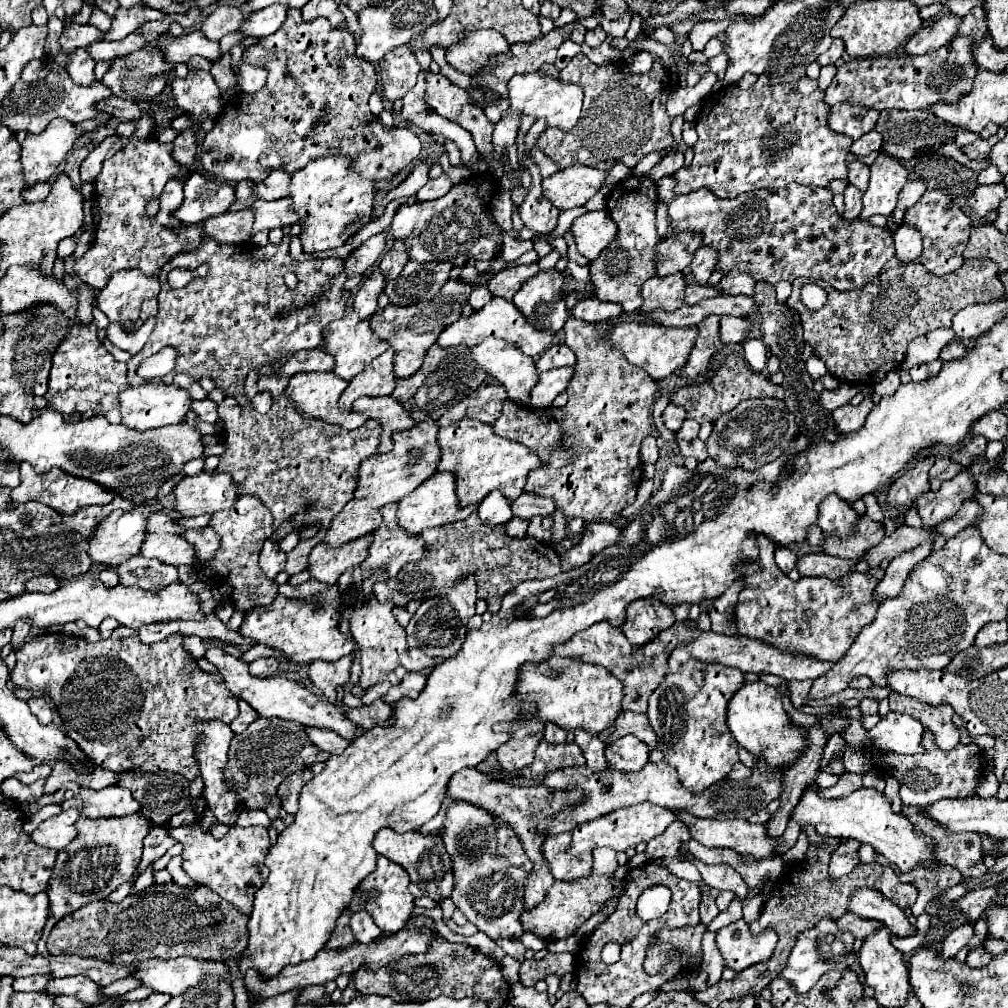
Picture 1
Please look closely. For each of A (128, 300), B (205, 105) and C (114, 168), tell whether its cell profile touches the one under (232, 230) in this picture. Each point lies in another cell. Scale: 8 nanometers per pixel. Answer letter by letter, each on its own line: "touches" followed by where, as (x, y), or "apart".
A: apart
B: apart
C: touches (203, 229)

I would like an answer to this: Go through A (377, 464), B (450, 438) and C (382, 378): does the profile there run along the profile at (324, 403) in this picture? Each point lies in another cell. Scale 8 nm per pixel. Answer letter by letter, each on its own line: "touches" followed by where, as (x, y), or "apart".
A: apart
B: apart
C: touches (341, 397)

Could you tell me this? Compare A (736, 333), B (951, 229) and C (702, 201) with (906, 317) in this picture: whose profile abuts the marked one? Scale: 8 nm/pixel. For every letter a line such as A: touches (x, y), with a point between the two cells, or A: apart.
A: apart
B: touches (938, 274)
C: touches (861, 285)

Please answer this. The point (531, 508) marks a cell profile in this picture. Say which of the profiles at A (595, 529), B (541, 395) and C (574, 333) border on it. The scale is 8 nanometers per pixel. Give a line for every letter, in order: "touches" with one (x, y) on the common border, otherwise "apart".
A: apart
B: apart
C: touches (543, 496)

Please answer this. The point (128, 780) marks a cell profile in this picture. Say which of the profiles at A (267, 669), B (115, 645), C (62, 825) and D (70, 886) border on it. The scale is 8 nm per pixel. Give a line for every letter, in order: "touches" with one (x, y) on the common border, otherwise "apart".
A: apart
B: touches (157, 771)
C: apart
D: touches (146, 817)

